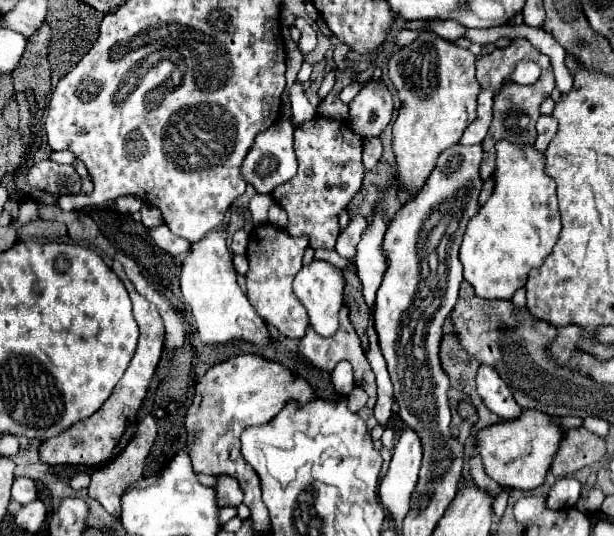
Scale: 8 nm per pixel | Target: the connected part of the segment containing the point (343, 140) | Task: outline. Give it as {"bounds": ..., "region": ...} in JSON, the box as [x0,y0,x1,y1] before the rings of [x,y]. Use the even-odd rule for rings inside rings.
{"bounds":[273,116,364,248],"region":[[[315,116],[313,120],[295,128],[295,152],[299,170],[289,182],[273,190],[273,200],[289,214],[289,224],[285,226],[287,232],[291,232],[293,236],[307,234],[311,248],[335,248],[335,240],[339,236],[337,214],[347,208],[349,200],[361,188],[361,180],[364,178],[362,151],[363,138],[351,132],[347,122]],[[307,142],[309,148],[313,144],[311,150],[307,150]],[[327,166],[331,170],[327,170]]]}

